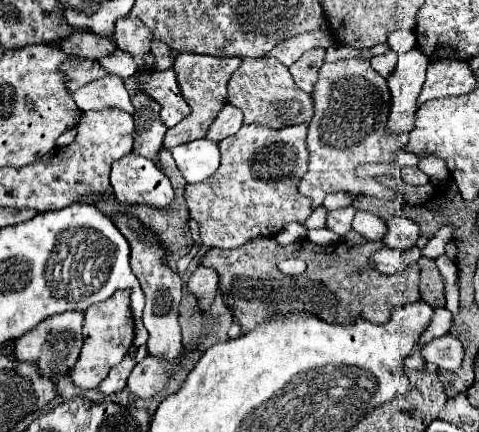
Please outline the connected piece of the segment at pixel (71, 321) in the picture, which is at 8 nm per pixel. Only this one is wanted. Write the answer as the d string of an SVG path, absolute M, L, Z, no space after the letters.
M66 311L60 315L52 315L50 319L44 319L40 325L24 333L16 343L16 357L20 361L34 361L40 365L42 377L60 379L68 373L68 369L78 359L80 347L82 347L82 313L80 311Z

